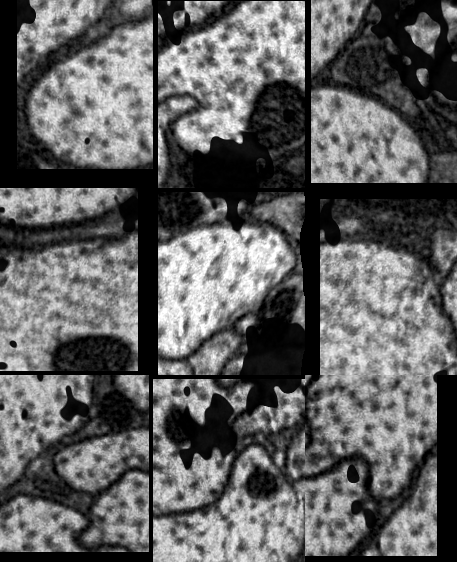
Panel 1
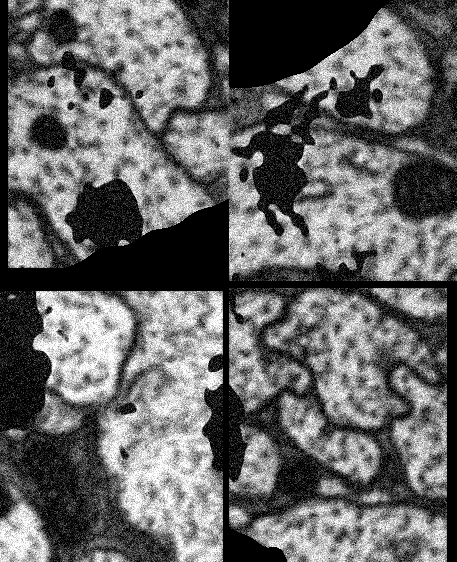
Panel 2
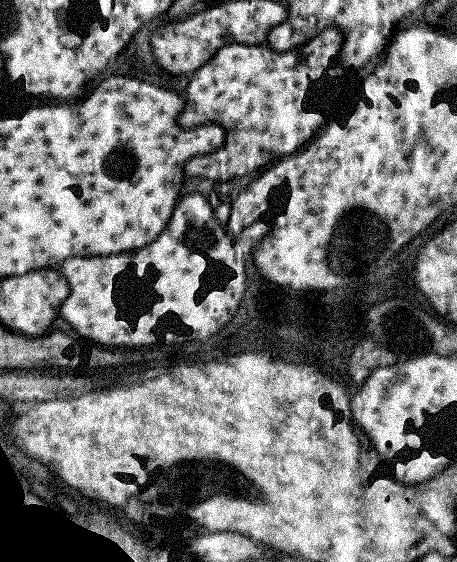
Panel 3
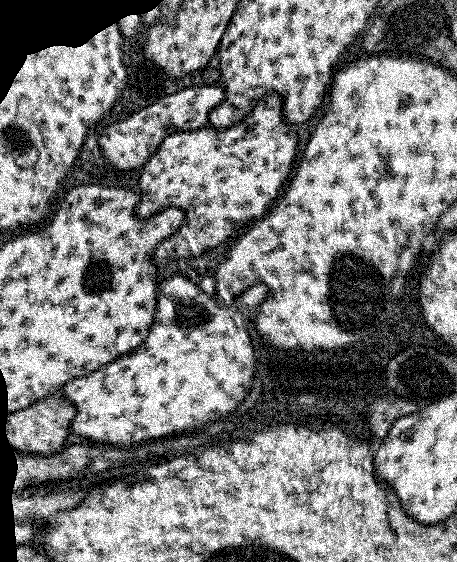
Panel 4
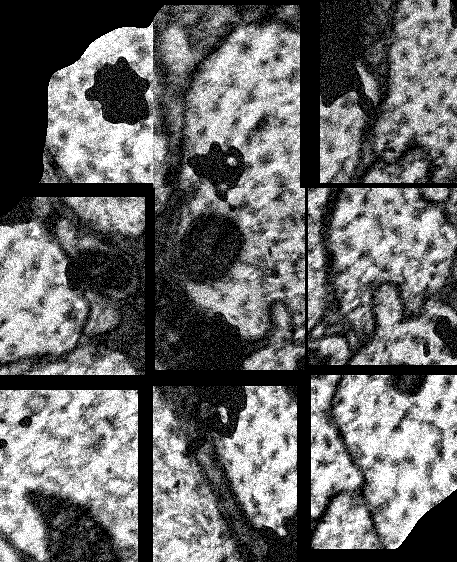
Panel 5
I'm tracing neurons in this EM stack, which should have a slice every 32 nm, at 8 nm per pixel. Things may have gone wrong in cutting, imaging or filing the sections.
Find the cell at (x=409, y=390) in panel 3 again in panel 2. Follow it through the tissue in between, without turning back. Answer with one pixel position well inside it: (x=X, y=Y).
(x=75, y=336)

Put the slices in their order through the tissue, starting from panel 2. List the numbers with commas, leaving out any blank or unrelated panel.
2, 3, 4, 5, 1

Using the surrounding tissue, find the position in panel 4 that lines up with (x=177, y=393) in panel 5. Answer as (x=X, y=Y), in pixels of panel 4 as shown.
(x=273, y=415)

